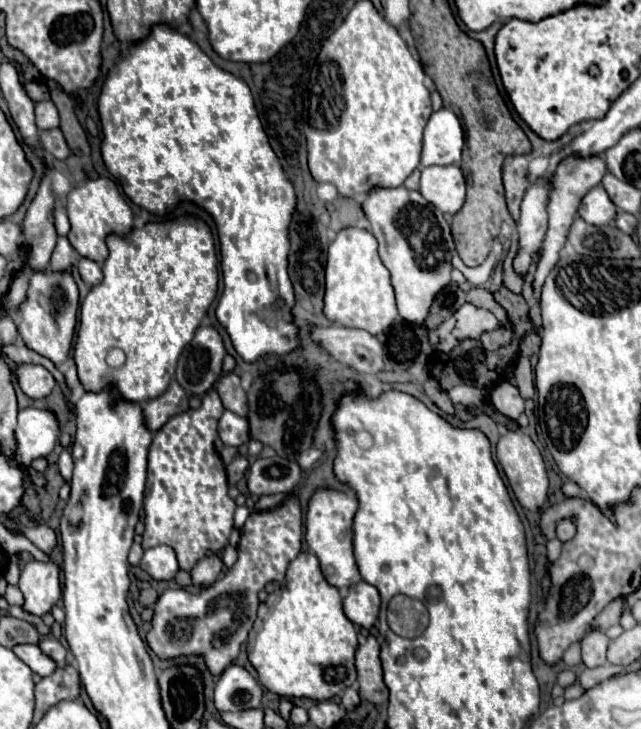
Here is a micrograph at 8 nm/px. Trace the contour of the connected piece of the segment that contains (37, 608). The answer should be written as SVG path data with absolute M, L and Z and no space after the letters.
M27 563L19 575L19 589L25 597L21 609L43 617L61 597L59 567L55 563Z

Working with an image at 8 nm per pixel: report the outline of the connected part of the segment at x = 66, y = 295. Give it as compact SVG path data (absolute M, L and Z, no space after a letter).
M43 273L31 277L31 287L27 291L27 299L21 303L21 323L19 335L23 343L37 351L39 355L51 359L57 367L63 365L69 357L73 331L77 323L77 309L79 309L79 291L71 277L71 273Z

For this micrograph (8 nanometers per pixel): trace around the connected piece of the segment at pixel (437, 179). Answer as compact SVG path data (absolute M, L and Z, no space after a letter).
M431 165L421 169L419 193L443 213L457 213L465 201L465 179L457 165Z

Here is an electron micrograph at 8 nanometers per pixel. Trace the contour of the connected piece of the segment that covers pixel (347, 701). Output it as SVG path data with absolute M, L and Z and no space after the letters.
M347 687L343 697L341 697L341 707L345 711L353 711L357 705L359 705L359 693L353 687Z

